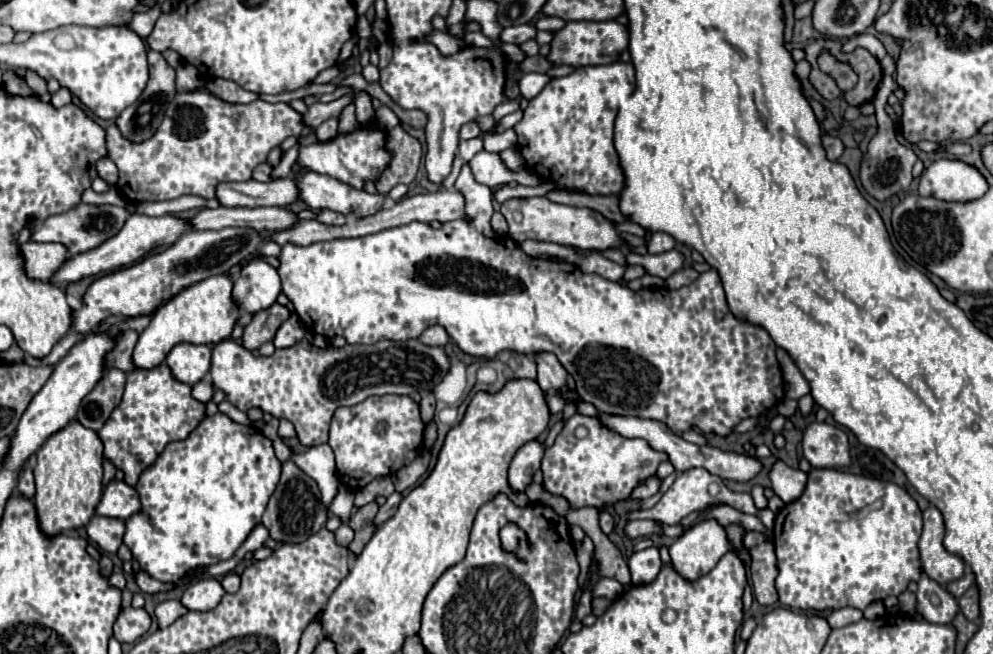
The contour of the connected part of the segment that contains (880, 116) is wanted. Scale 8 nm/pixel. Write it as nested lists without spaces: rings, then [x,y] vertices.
[[[883,75],[880,81],[880,88],[874,96],[874,106],[876,106],[876,120],[878,120],[878,134],[870,140],[868,144],[868,152],[862,160],[862,168],[860,168],[860,182],[864,186],[864,190],[874,196],[876,200],[888,200],[892,194],[898,194],[900,190],[906,190],[912,182],[912,166],[914,162],[918,160],[916,154],[902,146],[898,140],[896,140],[896,132],[894,132],[894,124],[890,120],[890,116],[884,112],[884,104],[888,100],[888,96],[892,94],[896,89],[899,89],[899,85],[892,78],[892,76]]]

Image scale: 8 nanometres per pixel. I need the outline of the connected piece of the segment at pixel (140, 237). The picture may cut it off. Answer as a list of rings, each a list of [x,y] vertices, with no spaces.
[[[134,212],[124,228],[110,240],[106,240],[102,246],[94,248],[94,250],[88,250],[86,254],[76,254],[76,256],[70,256],[64,260],[64,264],[54,272],[54,276],[50,278],[52,284],[74,284],[74,282],[80,282],[82,278],[88,278],[88,276],[96,276],[96,274],[106,274],[106,272],[114,272],[114,270],[120,270],[120,268],[126,268],[126,266],[132,266],[134,262],[138,262],[144,254],[148,254],[150,250],[158,248],[158,246],[168,246],[168,244],[174,244],[184,232],[186,232],[188,224],[184,218],[176,218],[172,214],[164,214],[164,216],[146,216],[146,214],[138,214]]]

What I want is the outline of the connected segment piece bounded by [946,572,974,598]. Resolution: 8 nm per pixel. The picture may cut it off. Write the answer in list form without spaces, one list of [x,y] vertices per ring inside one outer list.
[[[966,572],[960,580],[954,580],[954,582],[950,582],[948,586],[946,586],[946,590],[954,596],[954,598],[960,598],[970,586],[974,584],[974,574],[972,572]]]

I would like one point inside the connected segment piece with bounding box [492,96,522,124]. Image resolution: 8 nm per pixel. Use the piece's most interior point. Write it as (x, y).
(508, 106)

